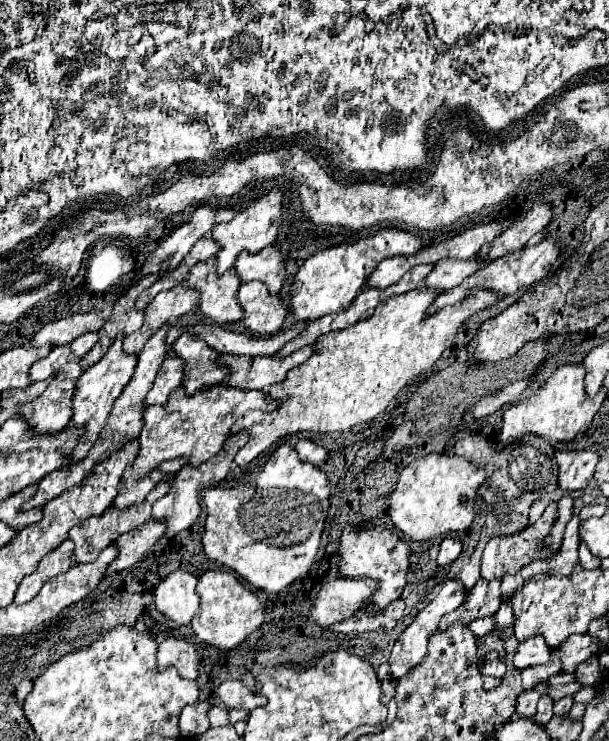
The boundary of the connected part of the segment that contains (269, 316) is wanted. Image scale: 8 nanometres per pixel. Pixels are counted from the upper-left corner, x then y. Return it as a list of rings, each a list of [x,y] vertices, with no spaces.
[[[263,282],[241,284],[237,292],[237,302],[243,308],[241,324],[247,334],[275,334],[281,328],[287,314],[287,308],[281,304],[279,296],[269,294]]]

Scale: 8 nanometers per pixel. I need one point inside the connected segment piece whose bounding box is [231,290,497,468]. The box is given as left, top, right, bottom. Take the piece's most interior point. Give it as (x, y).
(355, 373)

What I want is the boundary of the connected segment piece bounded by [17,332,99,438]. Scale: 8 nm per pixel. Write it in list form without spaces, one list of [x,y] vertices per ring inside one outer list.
[[[87,332],[87,334],[81,334],[79,338],[75,338],[71,344],[65,344],[65,346],[57,346],[49,352],[49,356],[45,356],[43,360],[35,362],[33,368],[31,368],[31,380],[49,380],[51,384],[45,388],[43,396],[41,398],[35,398],[33,402],[21,406],[21,410],[17,412],[17,416],[21,416],[29,426],[31,426],[31,432],[35,438],[41,438],[41,436],[47,436],[47,434],[53,434],[53,432],[61,432],[67,422],[69,422],[69,416],[71,416],[71,396],[73,396],[73,388],[75,388],[75,382],[77,378],[83,374],[79,362],[81,362],[81,356],[85,356],[95,344],[97,344],[97,332]]]

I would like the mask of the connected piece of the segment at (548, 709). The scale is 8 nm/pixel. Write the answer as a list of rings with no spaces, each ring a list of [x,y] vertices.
[[[541,696],[539,706],[537,706],[537,714],[535,714],[535,722],[549,722],[553,716],[553,700],[549,696]]]

